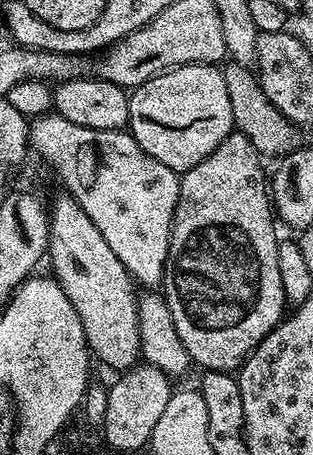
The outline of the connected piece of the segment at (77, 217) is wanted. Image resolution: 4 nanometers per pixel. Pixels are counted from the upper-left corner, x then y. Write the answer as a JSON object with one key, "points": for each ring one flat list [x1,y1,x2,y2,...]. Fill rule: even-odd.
{"points":[[60,192,52,206,50,202,46,258,49,263,52,261,51,273,56,283,64,289,82,320,91,357,115,372,130,370,137,365,142,355,138,332,138,290,134,279,122,260,114,256,102,232,94,228,94,220,82,212,67,192]]}

